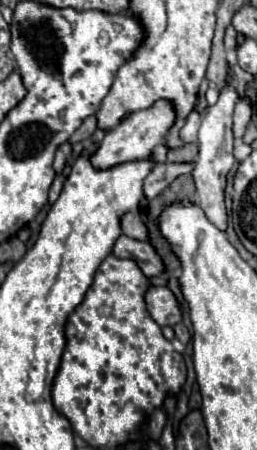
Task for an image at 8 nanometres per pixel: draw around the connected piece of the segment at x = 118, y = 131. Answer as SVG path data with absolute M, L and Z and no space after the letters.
M155 102L151 110L139 110L123 120L115 130L107 132L105 138L99 142L97 150L89 156L89 160L97 170L109 170L125 162L145 160L149 152L163 140L163 134L167 134L167 130L171 128L171 122L175 122L175 112L171 110L171 106L167 106L167 102Z

